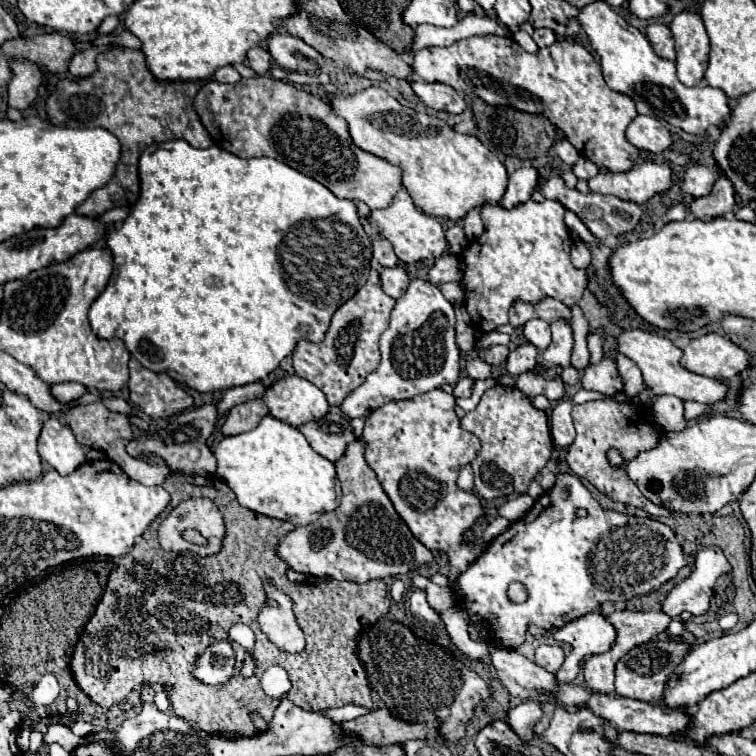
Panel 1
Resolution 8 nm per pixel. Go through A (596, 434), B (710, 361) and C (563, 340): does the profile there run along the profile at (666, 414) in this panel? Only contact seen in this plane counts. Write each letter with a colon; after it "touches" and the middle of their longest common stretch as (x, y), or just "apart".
A: touches (655, 420)
B: apart
C: apart

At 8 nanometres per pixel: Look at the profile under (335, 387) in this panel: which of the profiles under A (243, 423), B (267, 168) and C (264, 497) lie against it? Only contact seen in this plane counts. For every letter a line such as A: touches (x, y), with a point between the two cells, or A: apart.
A: apart
B: touches (331, 316)
C: apart

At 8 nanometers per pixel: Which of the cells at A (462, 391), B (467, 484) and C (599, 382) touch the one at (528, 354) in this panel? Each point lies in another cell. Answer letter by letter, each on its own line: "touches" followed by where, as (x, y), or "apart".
A: apart
B: apart
C: apart

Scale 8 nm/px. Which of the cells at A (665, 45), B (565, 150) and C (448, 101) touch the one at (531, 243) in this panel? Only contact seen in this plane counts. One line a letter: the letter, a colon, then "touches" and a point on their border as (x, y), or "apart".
A: apart
B: apart
C: apart

